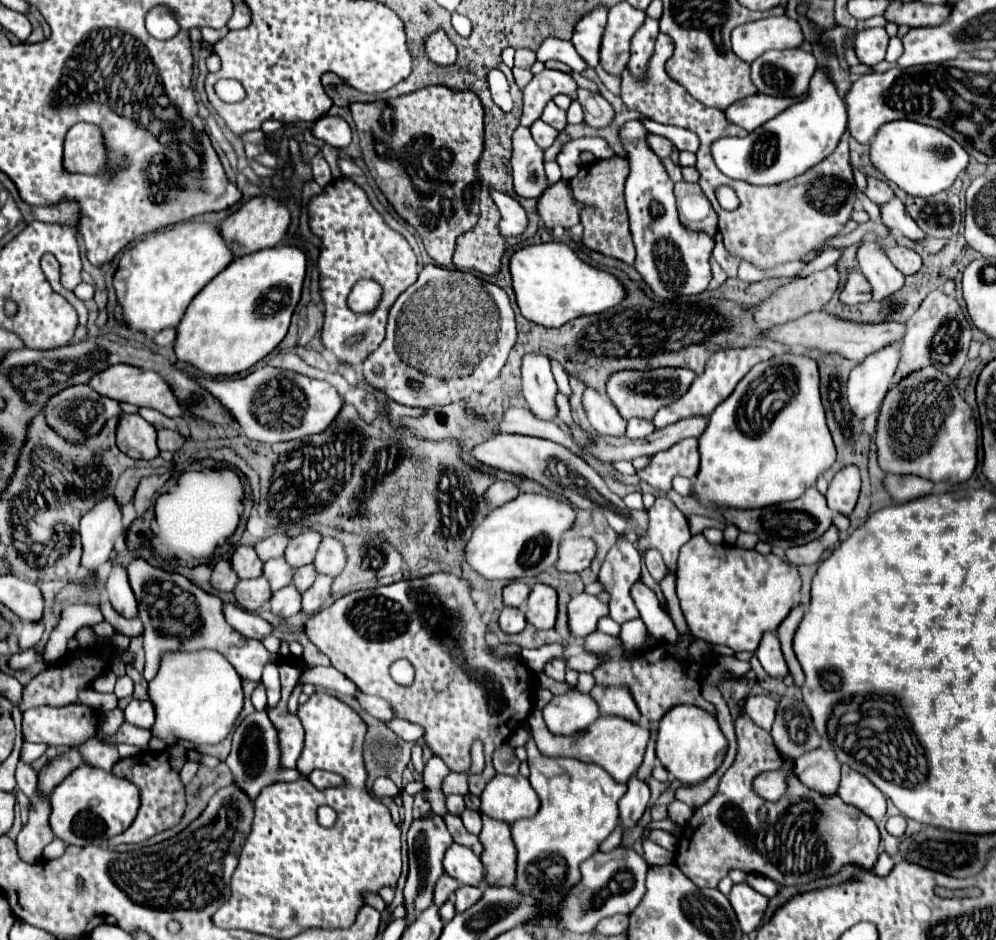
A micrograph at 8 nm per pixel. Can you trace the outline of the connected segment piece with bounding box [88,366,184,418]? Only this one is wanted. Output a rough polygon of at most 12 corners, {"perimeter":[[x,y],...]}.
{"perimeter":[[110,366],[88,382],[98,394],[184,414],[172,388],[152,370]]}

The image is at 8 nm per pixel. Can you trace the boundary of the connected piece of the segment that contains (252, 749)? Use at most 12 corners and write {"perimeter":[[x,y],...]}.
{"perimeter":[[266,710],[250,714],[232,734],[226,764],[236,786],[256,800],[280,770],[278,730]]}

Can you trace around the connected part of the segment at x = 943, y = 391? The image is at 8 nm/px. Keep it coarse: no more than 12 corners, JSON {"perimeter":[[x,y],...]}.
{"perimeter":[[922,368],[880,408],[888,474],[948,486],[978,462],[972,408]]}

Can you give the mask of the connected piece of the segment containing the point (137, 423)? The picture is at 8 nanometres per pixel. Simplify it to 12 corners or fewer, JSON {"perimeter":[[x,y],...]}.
{"perimeter":[[122,414],[120,452],[136,460],[160,454],[156,428],[140,414]]}

